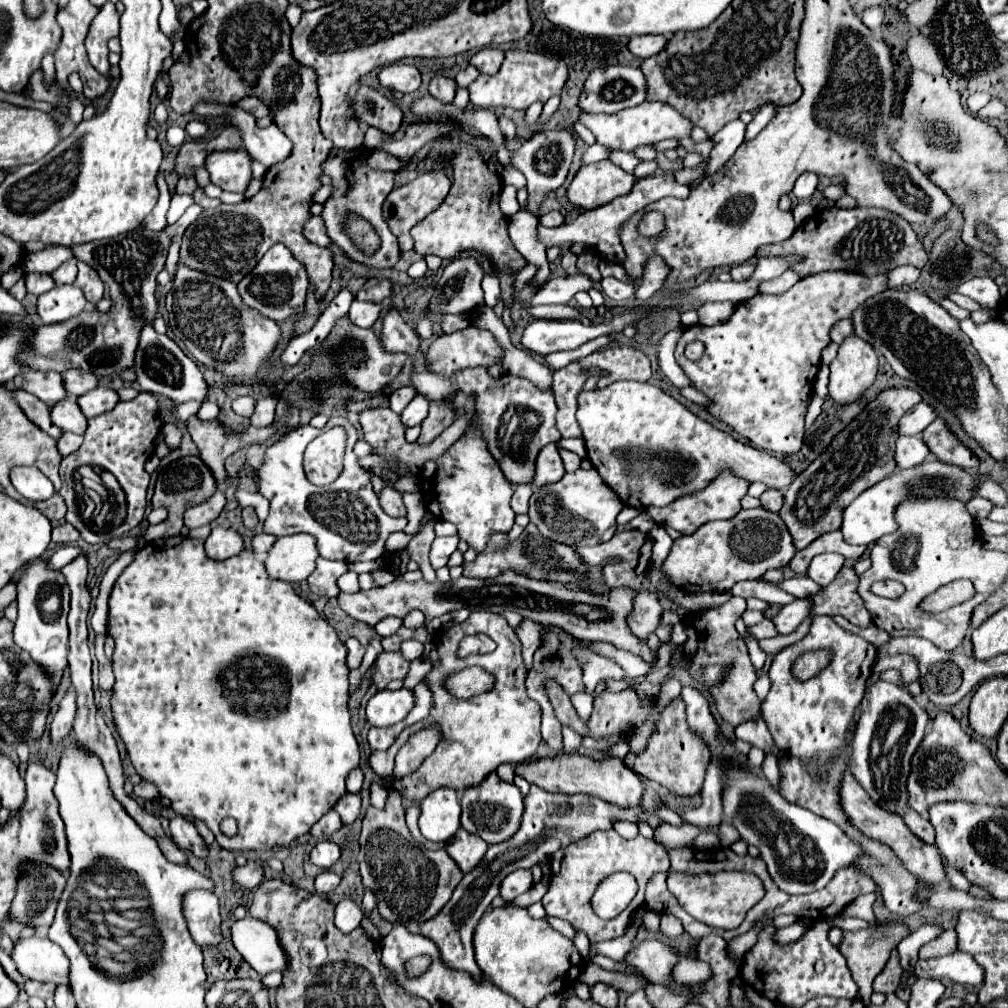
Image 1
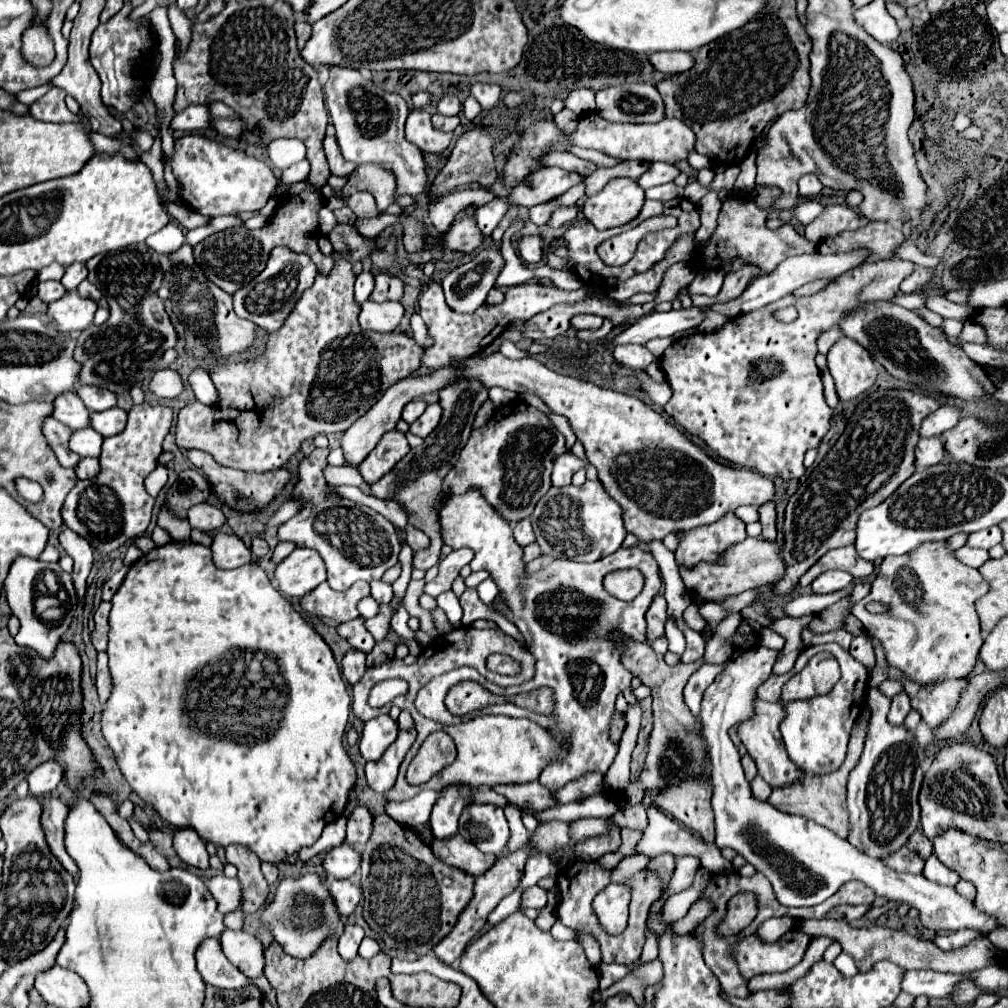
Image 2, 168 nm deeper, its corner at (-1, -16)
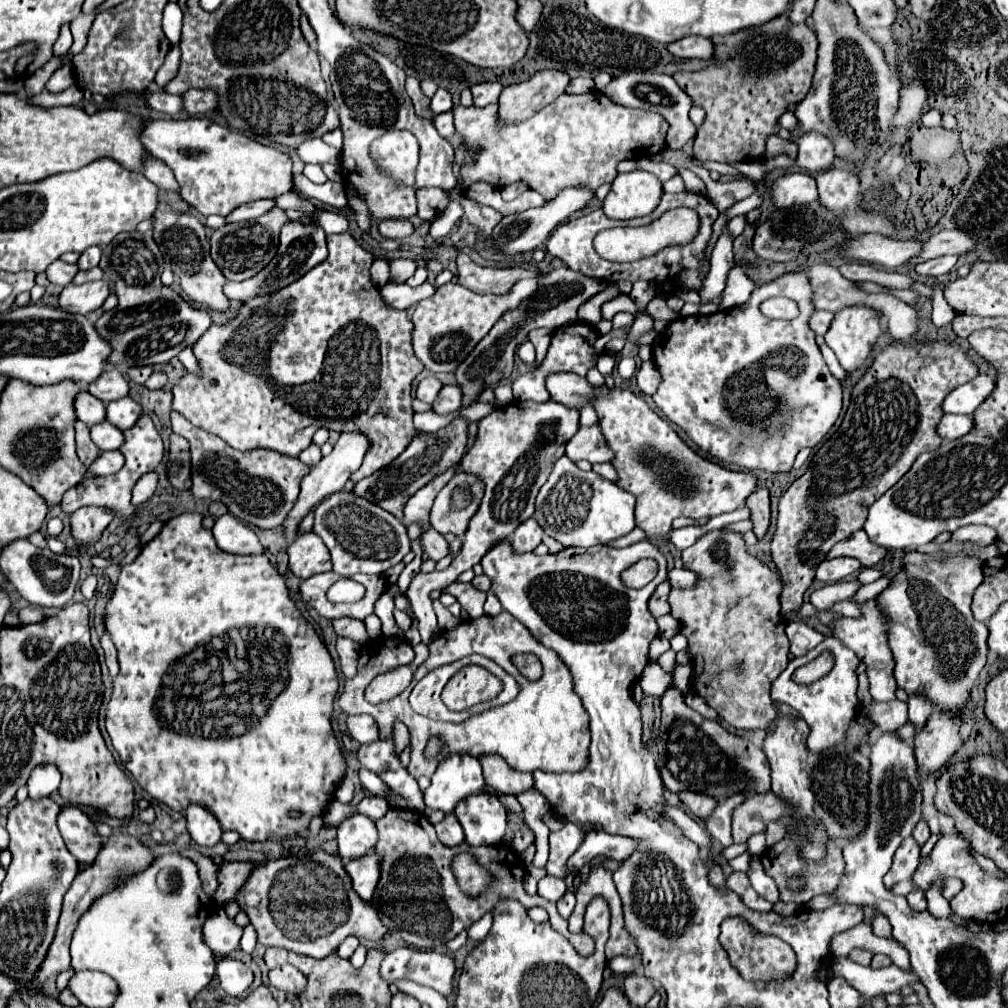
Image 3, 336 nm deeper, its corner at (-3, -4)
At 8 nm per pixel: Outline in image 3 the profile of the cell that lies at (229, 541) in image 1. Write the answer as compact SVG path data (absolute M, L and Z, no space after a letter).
M223 514L215 520L213 536L217 540L217 546L229 554L261 554L263 546L255 532L237 520L231 514Z

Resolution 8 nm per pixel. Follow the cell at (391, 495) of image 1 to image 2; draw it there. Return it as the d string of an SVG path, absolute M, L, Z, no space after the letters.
M407 524L407 544L411 546L413 552L417 550L425 550L429 548L429 536L425 536L421 530L417 530L415 526Z

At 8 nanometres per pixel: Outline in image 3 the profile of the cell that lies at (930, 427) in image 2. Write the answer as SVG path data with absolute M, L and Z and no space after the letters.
M977 376L971 382L955 388L945 400L943 400L943 412L945 414L973 414L975 408L991 394L995 388L995 380L991 376Z

